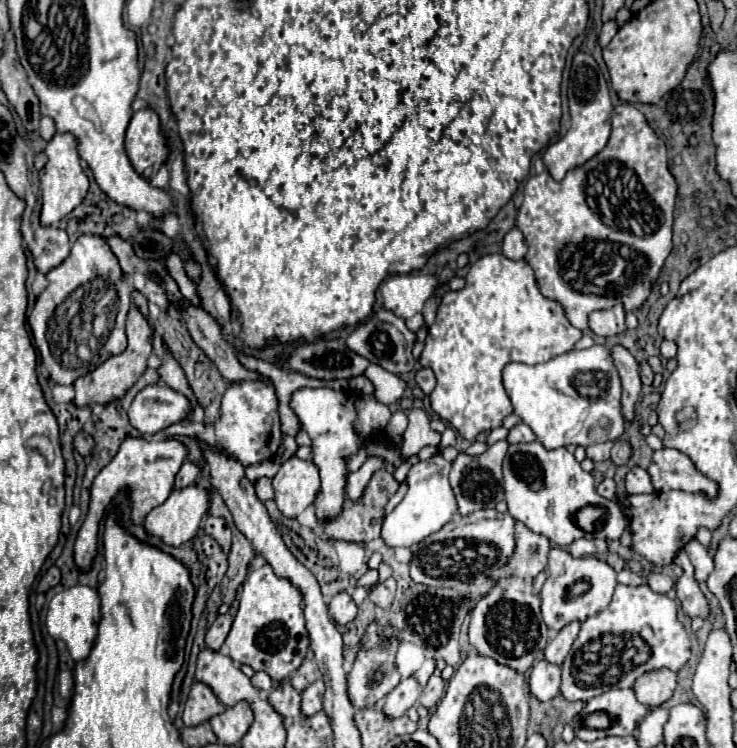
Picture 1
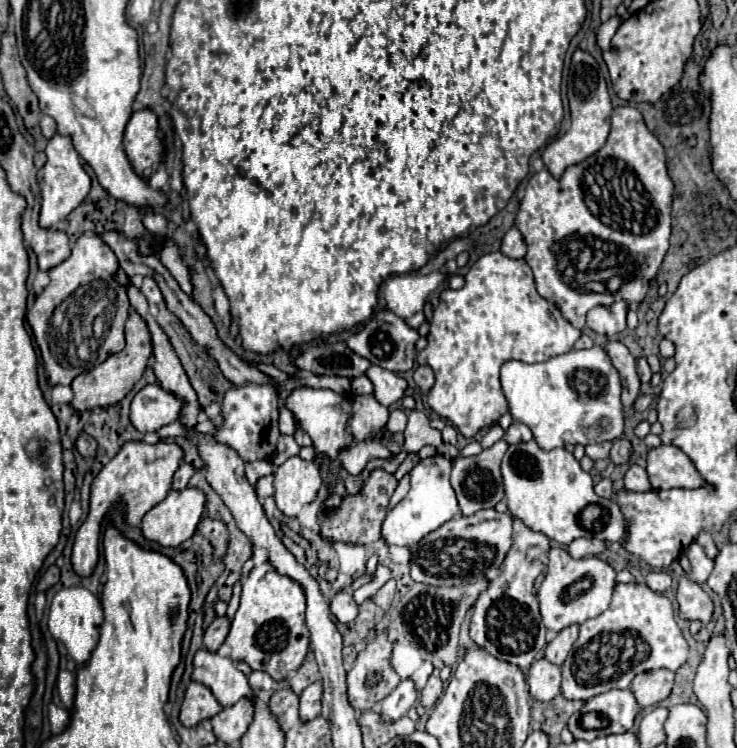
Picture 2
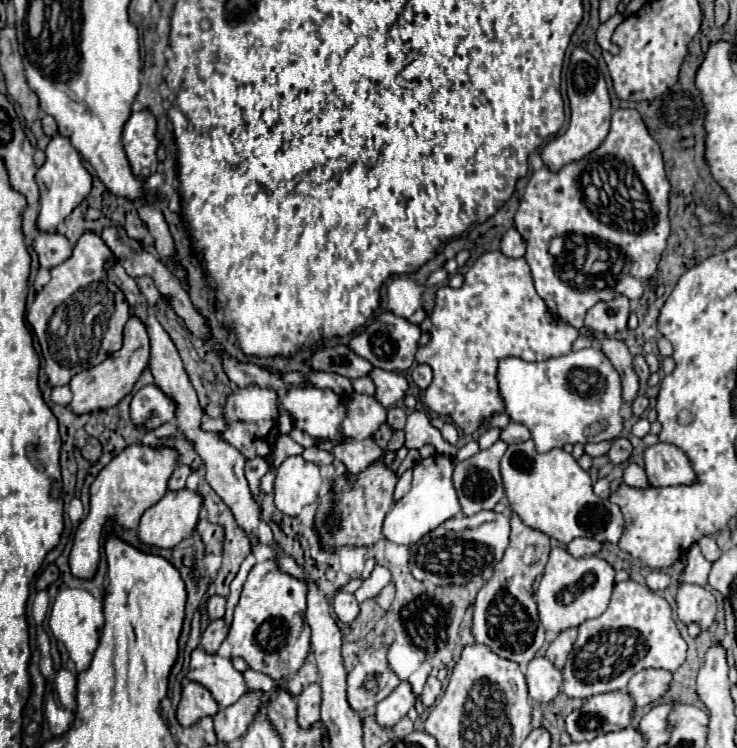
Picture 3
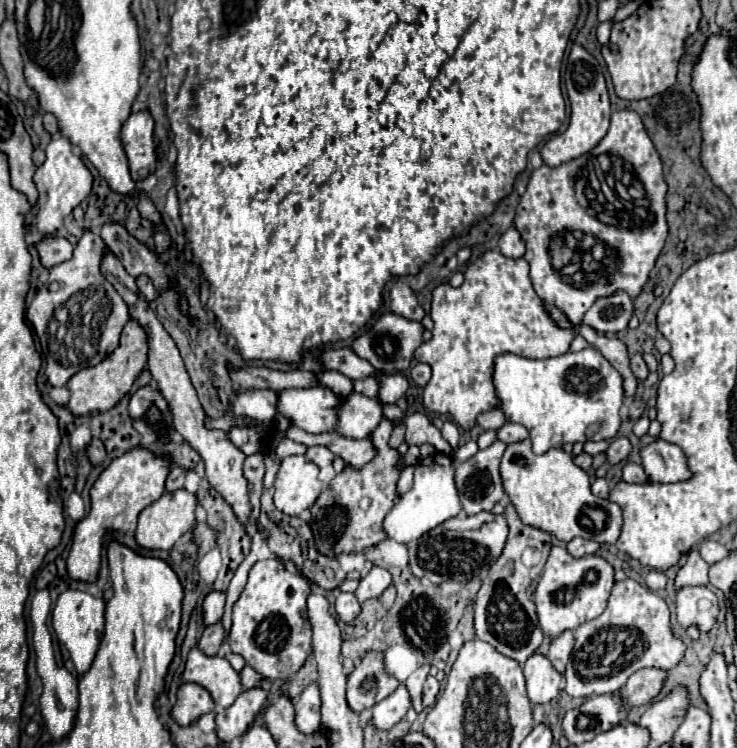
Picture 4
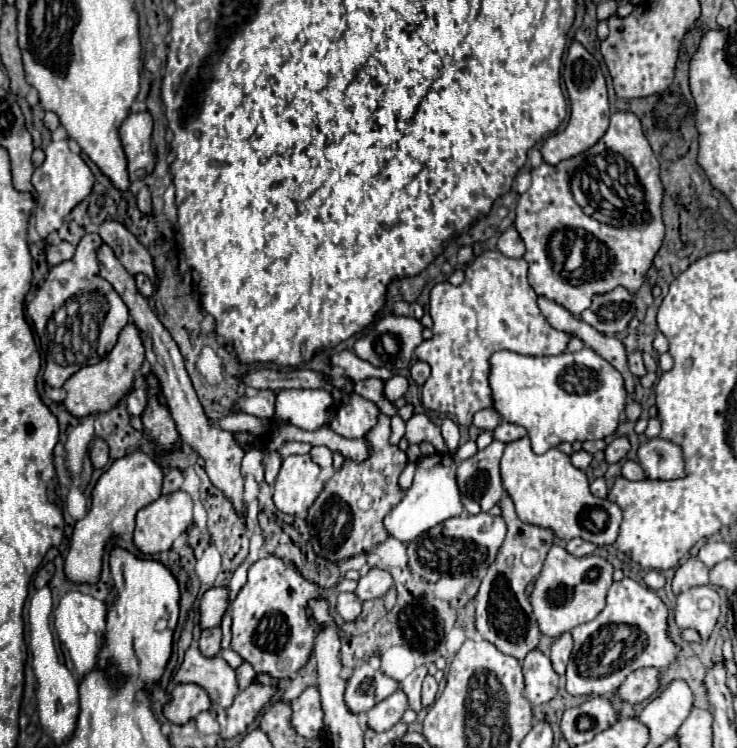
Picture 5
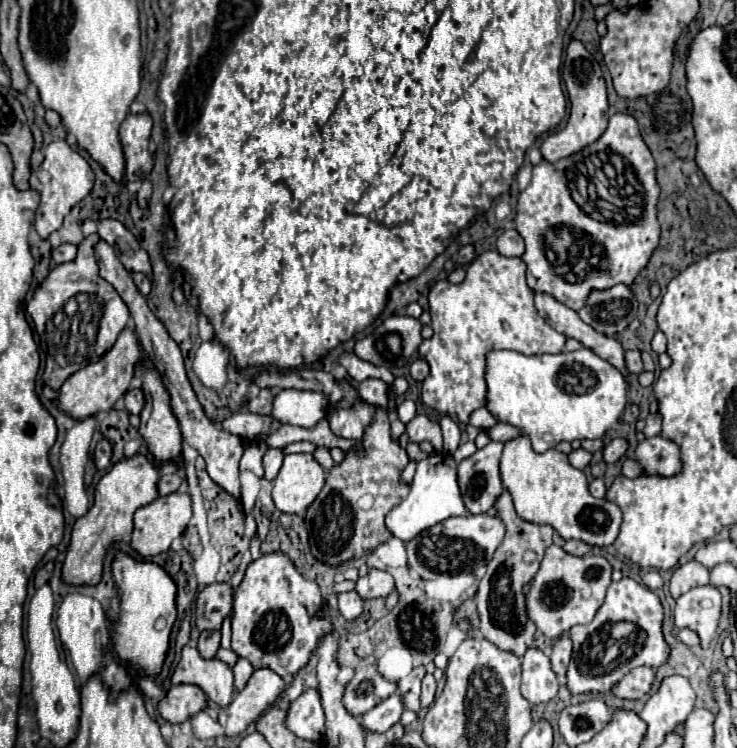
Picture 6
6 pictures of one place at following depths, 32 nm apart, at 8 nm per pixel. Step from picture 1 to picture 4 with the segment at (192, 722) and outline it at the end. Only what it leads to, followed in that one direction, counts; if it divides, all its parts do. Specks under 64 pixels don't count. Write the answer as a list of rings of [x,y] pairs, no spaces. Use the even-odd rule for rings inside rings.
[[[192,682],[178,688],[178,702],[172,710],[172,718],[180,726],[188,726],[208,712],[214,712],[214,700],[206,688]]]

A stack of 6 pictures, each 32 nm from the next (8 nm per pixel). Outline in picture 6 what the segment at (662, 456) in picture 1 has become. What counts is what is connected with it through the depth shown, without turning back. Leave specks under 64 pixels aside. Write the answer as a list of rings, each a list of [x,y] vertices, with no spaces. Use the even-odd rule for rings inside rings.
[[[662,436],[646,438],[644,442],[640,442],[636,448],[636,460],[650,476],[672,478],[682,470],[680,448],[672,440],[666,440]]]

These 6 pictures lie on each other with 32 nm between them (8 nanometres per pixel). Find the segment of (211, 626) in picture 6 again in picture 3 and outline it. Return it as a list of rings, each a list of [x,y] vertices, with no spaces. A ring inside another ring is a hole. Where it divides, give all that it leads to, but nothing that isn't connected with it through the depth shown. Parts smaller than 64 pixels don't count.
[[[214,596],[208,600],[208,612],[210,612],[210,618],[216,620],[216,618],[222,618],[224,616],[224,610],[226,610],[226,600],[222,596]]]

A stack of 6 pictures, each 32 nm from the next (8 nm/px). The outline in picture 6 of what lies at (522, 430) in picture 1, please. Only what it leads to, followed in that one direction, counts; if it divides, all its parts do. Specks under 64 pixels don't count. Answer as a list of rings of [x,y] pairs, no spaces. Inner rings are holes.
[[[498,422],[494,428],[488,430],[488,436],[492,440],[500,440],[500,442],[508,442],[508,440],[514,440],[516,436],[522,436],[524,432],[520,432],[520,428],[512,428],[512,424],[504,424],[504,422]]]

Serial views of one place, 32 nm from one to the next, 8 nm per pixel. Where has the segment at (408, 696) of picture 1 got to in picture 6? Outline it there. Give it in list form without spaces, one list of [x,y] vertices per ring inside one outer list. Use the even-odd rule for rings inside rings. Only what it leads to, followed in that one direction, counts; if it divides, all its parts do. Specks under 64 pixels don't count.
[[[396,692],[388,700],[382,700],[380,704],[376,704],[376,708],[372,708],[372,712],[366,712],[362,726],[364,726],[364,730],[386,732],[396,722],[400,722],[402,712],[404,712],[404,700],[400,700],[400,694]]]

